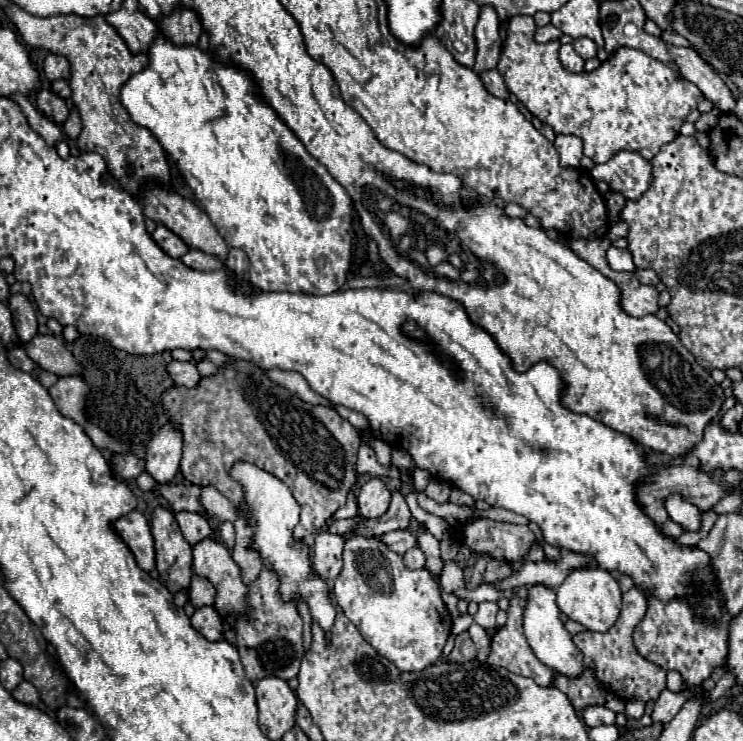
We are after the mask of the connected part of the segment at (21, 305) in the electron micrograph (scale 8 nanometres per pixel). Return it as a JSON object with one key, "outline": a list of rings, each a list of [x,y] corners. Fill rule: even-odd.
{"outline":[[[12,295],[8,301],[8,307],[14,317],[14,327],[22,343],[32,341],[32,337],[38,333],[38,323],[36,323],[36,313],[30,305],[30,301],[24,295]]]}

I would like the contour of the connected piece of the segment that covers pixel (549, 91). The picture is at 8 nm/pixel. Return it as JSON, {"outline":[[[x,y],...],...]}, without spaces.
{"outline":[[[516,15],[508,21],[508,31],[506,31],[506,41],[504,41],[502,57],[498,63],[498,71],[502,73],[510,93],[514,93],[518,101],[534,117],[550,125],[554,133],[580,137],[584,143],[586,157],[590,157],[594,163],[606,163],[614,153],[622,149],[636,151],[646,161],[650,161],[662,145],[670,143],[678,135],[688,111],[696,109],[698,105],[702,91],[694,83],[686,79],[678,79],[676,71],[648,57],[642,51],[622,47],[616,53],[612,53],[598,69],[590,72],[570,73],[558,61],[560,42],[557,40],[550,41],[550,43],[536,43],[534,31],[536,31],[536,23],[532,17]]]}

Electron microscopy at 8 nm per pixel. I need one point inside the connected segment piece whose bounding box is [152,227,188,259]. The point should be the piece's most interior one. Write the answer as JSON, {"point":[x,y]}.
{"point":[171,245]}

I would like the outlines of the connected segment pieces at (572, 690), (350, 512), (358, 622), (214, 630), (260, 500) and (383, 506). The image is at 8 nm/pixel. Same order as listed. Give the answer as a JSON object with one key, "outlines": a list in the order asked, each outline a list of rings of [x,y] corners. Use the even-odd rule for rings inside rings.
{"outlines":[[[[586,669],[578,679],[568,679],[562,675],[556,675],[550,687],[560,689],[570,697],[570,703],[580,711],[588,705],[602,705],[606,701],[606,689],[596,679],[594,669]]],[[[354,489],[350,491],[350,497],[348,497],[348,505],[340,507],[336,513],[334,513],[334,519],[352,519],[356,515],[356,499],[354,499]]],[[[352,537],[344,545],[344,567],[334,581],[334,599],[346,617],[358,627],[362,637],[402,671],[422,671],[438,661],[442,647],[452,629],[452,617],[440,597],[438,583],[432,581],[426,569],[410,571],[402,563],[402,555],[392,553],[384,543],[374,537]]],[[[202,607],[202,609],[198,609],[192,615],[192,625],[208,641],[220,641],[222,639],[222,619],[214,611],[214,607]]],[[[236,463],[230,475],[234,481],[242,483],[244,487],[246,503],[252,507],[252,517],[248,519],[248,523],[254,527],[254,547],[278,573],[282,599],[296,599],[296,595],[302,595],[308,601],[312,619],[318,621],[324,631],[328,631],[334,625],[336,603],[334,599],[330,599],[328,583],[322,581],[310,567],[310,559],[308,559],[310,549],[302,541],[292,539],[292,529],[296,527],[298,515],[300,515],[300,505],[292,497],[290,489],[274,475],[250,463]]],[[[374,477],[370,479],[362,489],[360,489],[360,495],[358,495],[358,507],[360,507],[360,513],[370,519],[370,517],[380,517],[386,513],[390,505],[390,491],[388,487],[382,483],[382,479]]]]}

